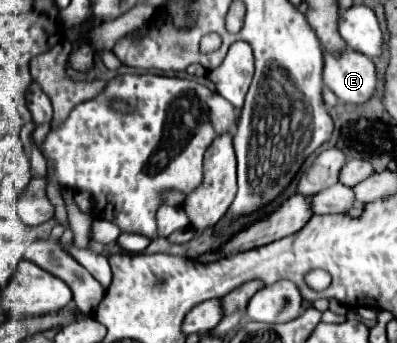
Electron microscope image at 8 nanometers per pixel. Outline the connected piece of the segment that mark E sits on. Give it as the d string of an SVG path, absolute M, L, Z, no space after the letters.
M344 48L344 54L324 54L324 84L348 104L366 102L376 88L376 70L368 56Z

